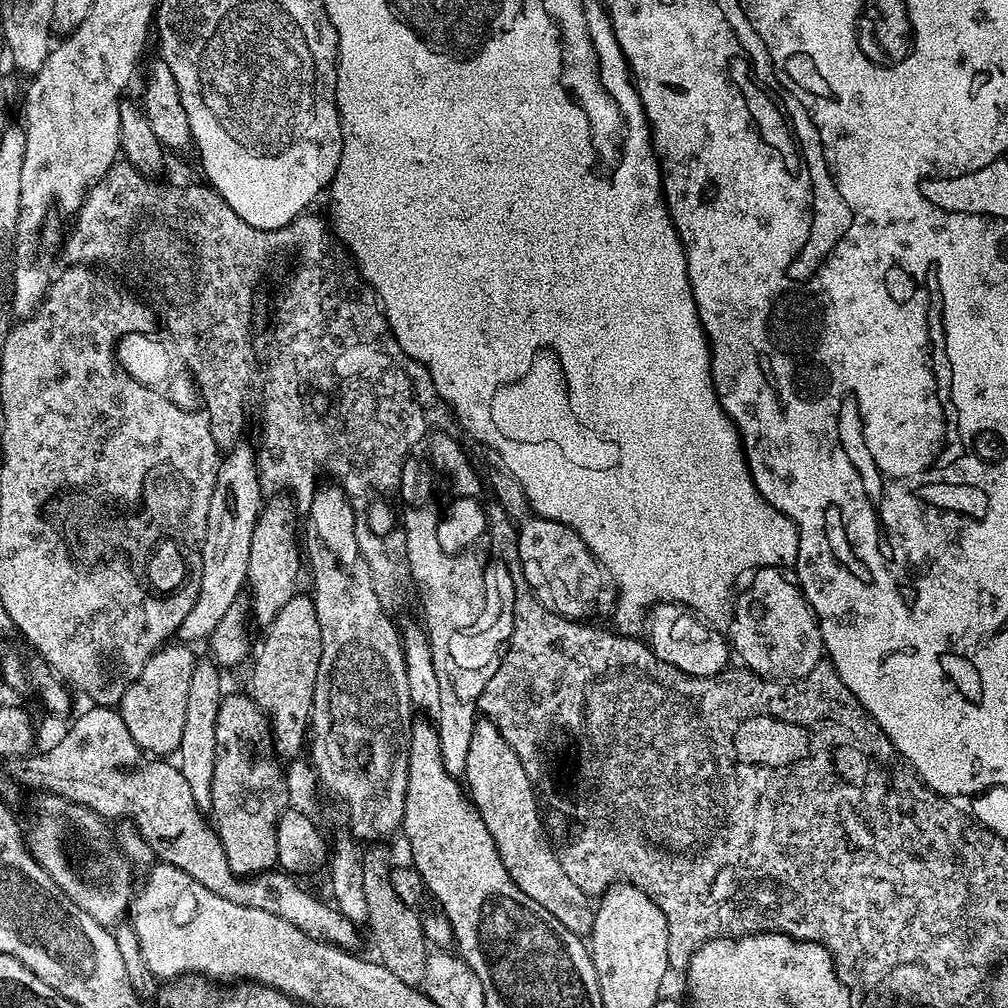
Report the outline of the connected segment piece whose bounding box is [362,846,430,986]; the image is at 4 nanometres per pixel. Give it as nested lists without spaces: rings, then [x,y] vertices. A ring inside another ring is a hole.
[[[372,846],[365,851],[362,870],[362,894],[366,894],[368,914],[366,929],[372,935],[372,944],[376,947],[375,955],[379,963],[384,964],[386,970],[390,970],[390,974],[395,974],[401,982],[420,986],[426,978],[426,962],[430,951],[430,945],[424,939],[424,921],[413,905],[402,902],[402,898],[394,894],[393,861],[388,861],[386,849],[376,847],[380,846]]]

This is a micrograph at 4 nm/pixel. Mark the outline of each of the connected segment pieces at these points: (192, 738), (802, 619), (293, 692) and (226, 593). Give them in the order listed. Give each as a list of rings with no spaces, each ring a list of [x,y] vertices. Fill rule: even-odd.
[[[197,659],[194,666],[194,675],[190,677],[190,690],[186,701],[186,722],[182,729],[182,742],[174,753],[175,763],[178,765],[182,778],[190,785],[190,794],[194,794],[194,802],[199,806],[200,811],[208,814],[212,810],[212,783],[214,782],[214,754],[216,743],[214,742],[214,726],[218,726],[218,706],[226,695],[224,680],[221,669],[211,659]]]
[[[758,568],[751,576],[746,588],[735,597],[728,622],[728,640],[735,655],[737,652],[739,661],[761,679],[772,682],[804,679],[824,656],[820,623],[813,614],[813,608],[781,569]]]
[[[308,594],[292,596],[263,632],[264,641],[257,652],[255,649],[251,661],[252,677],[247,691],[268,717],[270,744],[276,747],[275,755],[281,761],[292,760],[303,744],[305,747],[310,732],[314,678],[318,678],[318,662],[322,662],[322,630],[318,630],[316,601]]]
[[[233,443],[228,453],[223,453],[216,467],[214,494],[210,498],[210,514],[206,514],[204,541],[200,543],[202,554],[202,578],[200,593],[190,606],[190,614],[182,622],[178,636],[181,641],[207,641],[212,631],[222,622],[222,614],[241,599],[248,579],[250,566],[250,542],[254,538],[254,526],[260,517],[262,485],[260,466],[256,463],[257,449],[248,444]]]

